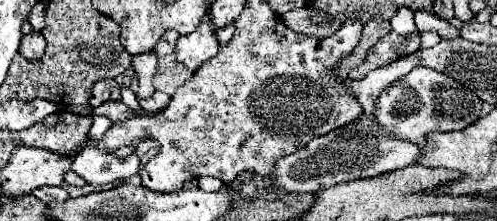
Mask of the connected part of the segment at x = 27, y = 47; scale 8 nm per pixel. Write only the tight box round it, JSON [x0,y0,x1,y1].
[19,31,47,61]

